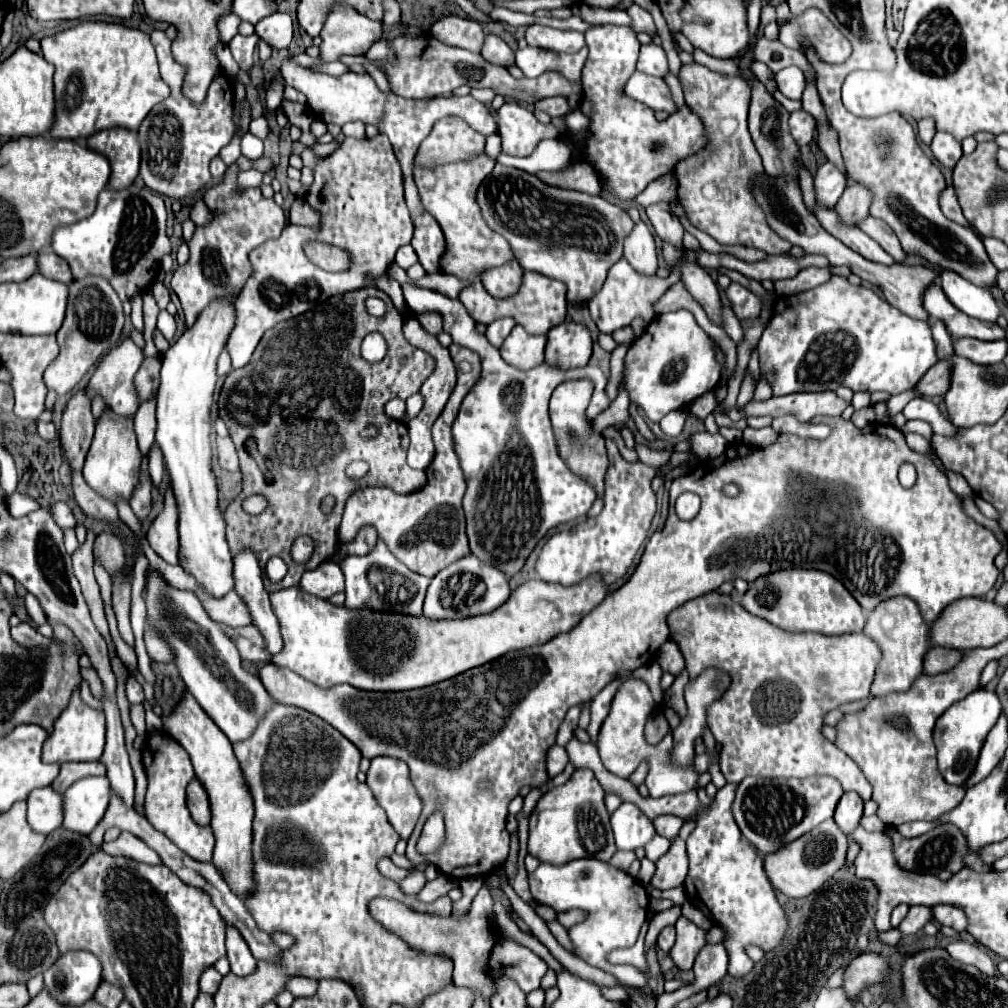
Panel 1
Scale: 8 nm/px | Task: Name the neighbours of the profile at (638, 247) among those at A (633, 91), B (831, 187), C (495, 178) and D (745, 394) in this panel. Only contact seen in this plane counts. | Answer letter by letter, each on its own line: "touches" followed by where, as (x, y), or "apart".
A: apart
B: apart
C: touches (625, 238)
D: apart

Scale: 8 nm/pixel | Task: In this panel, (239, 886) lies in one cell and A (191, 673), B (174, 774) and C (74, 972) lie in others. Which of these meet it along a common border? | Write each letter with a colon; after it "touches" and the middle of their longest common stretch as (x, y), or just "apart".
A: touches (209, 717)
B: touches (183, 749)
C: apart

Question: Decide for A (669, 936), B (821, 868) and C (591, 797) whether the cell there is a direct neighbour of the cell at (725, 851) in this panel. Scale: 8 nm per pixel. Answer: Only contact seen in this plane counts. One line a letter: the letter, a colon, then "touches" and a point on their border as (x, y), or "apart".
A: apart
B: touches (767, 876)
C: apart

